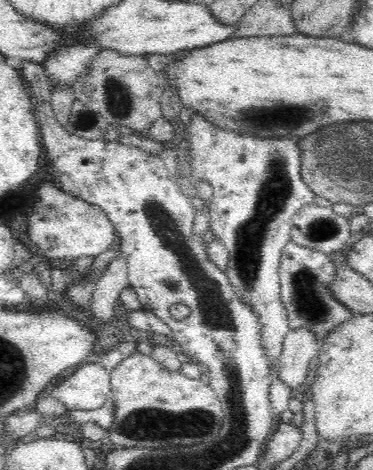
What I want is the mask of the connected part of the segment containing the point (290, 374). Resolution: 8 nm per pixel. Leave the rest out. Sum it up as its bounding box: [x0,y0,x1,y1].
[276,327,320,389]

